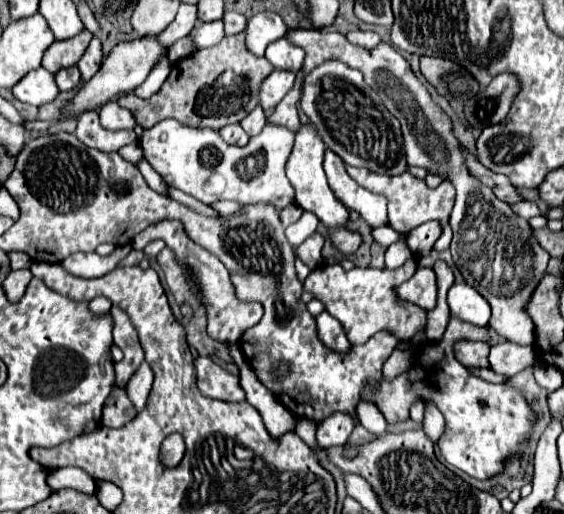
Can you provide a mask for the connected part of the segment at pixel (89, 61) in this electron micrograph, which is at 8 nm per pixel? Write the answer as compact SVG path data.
M93 37L89 47L87 47L87 53L81 57L81 61L77 63L77 67L81 69L83 73L83 81L89 81L101 67L101 61L103 61L103 51L101 51L101 41L99 37Z

